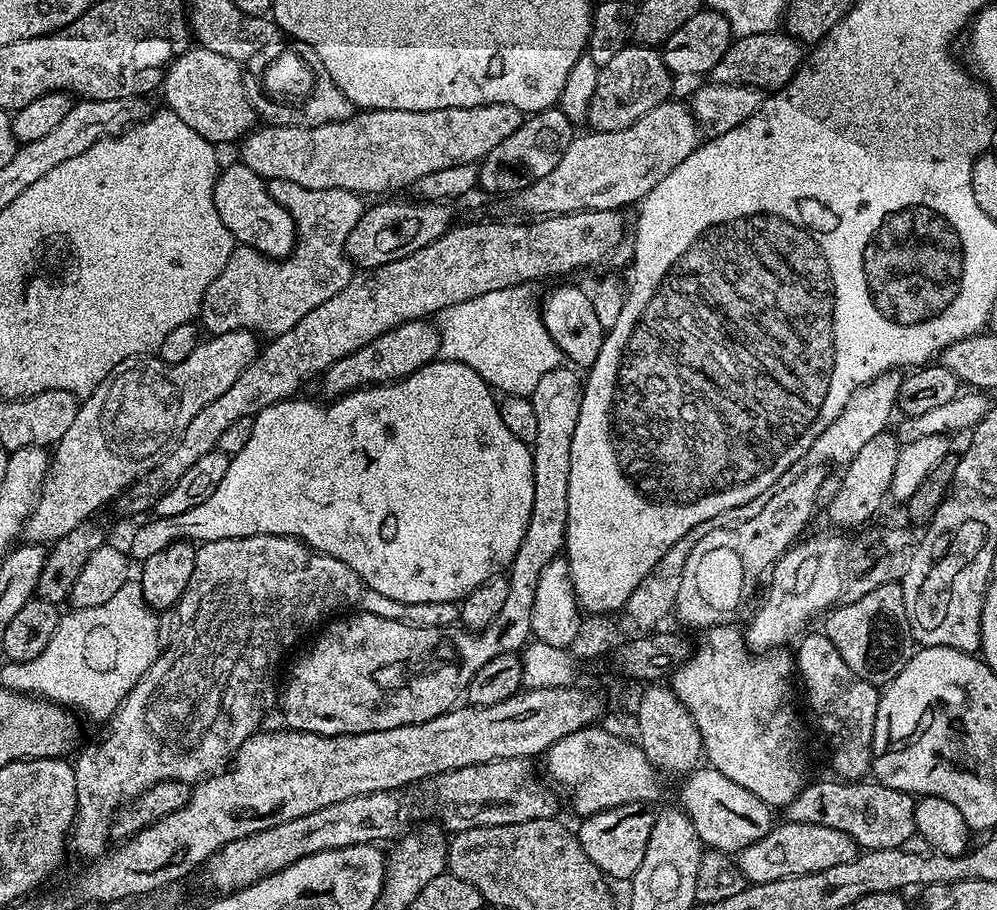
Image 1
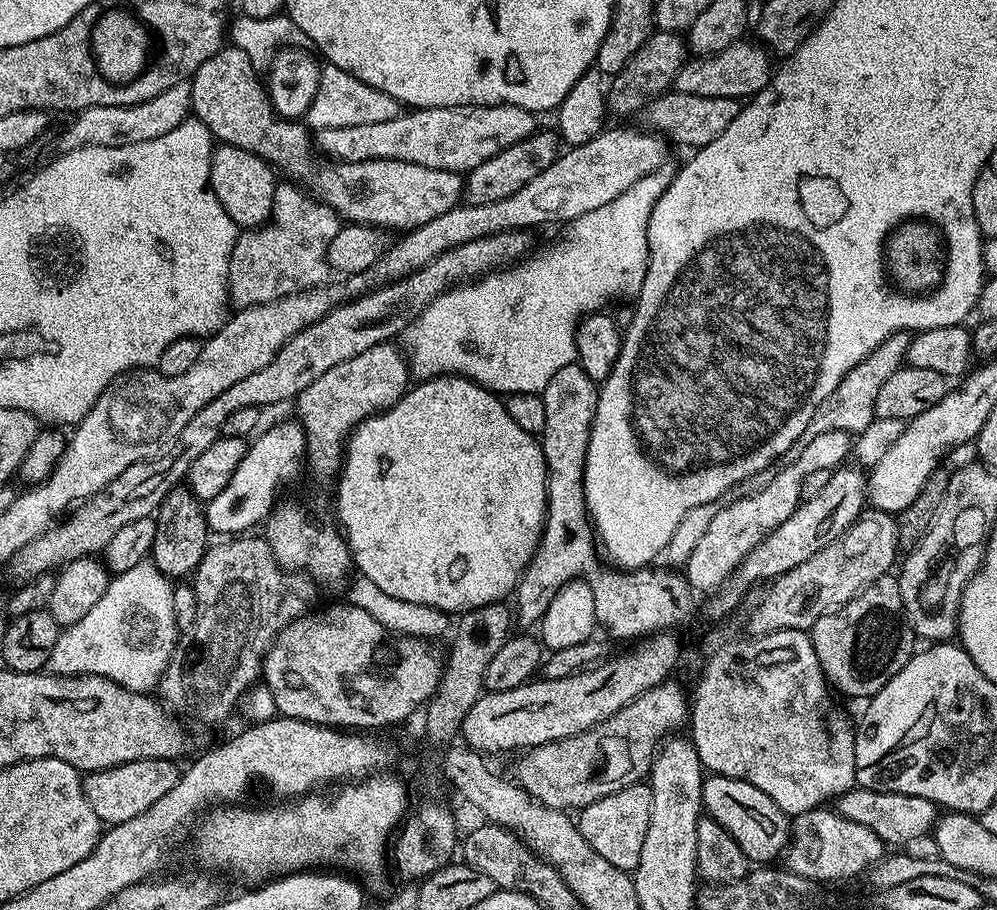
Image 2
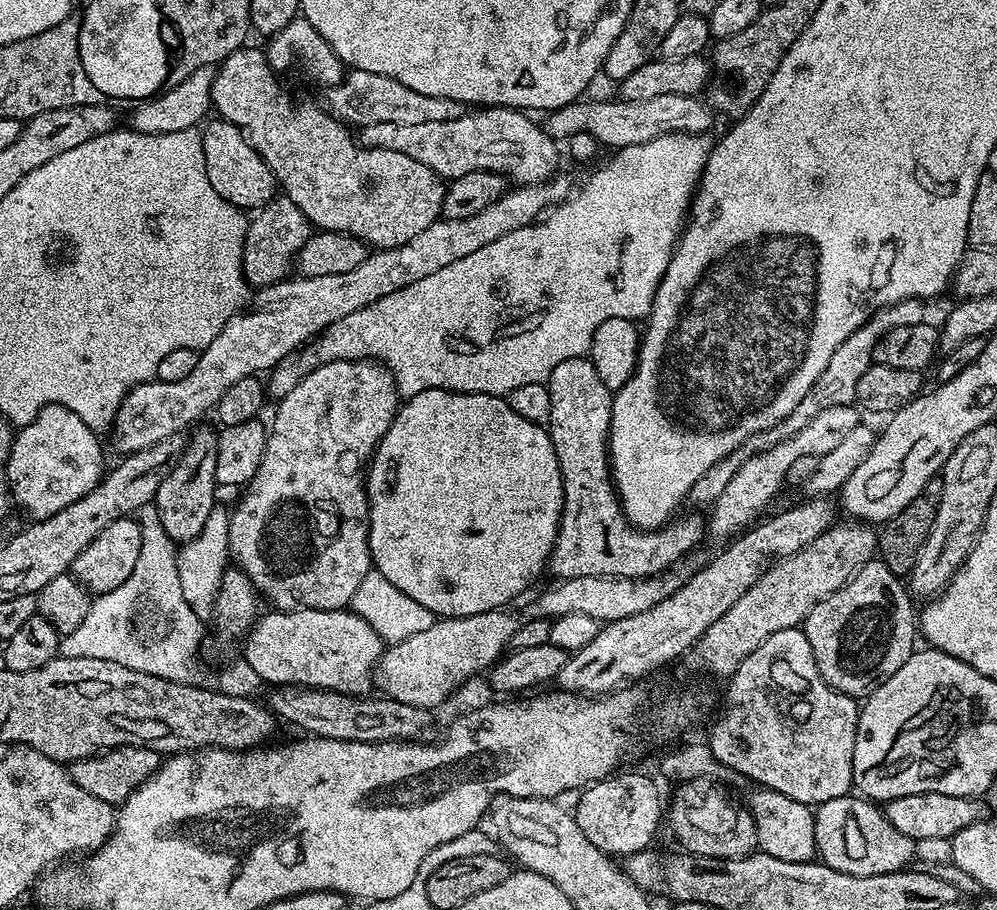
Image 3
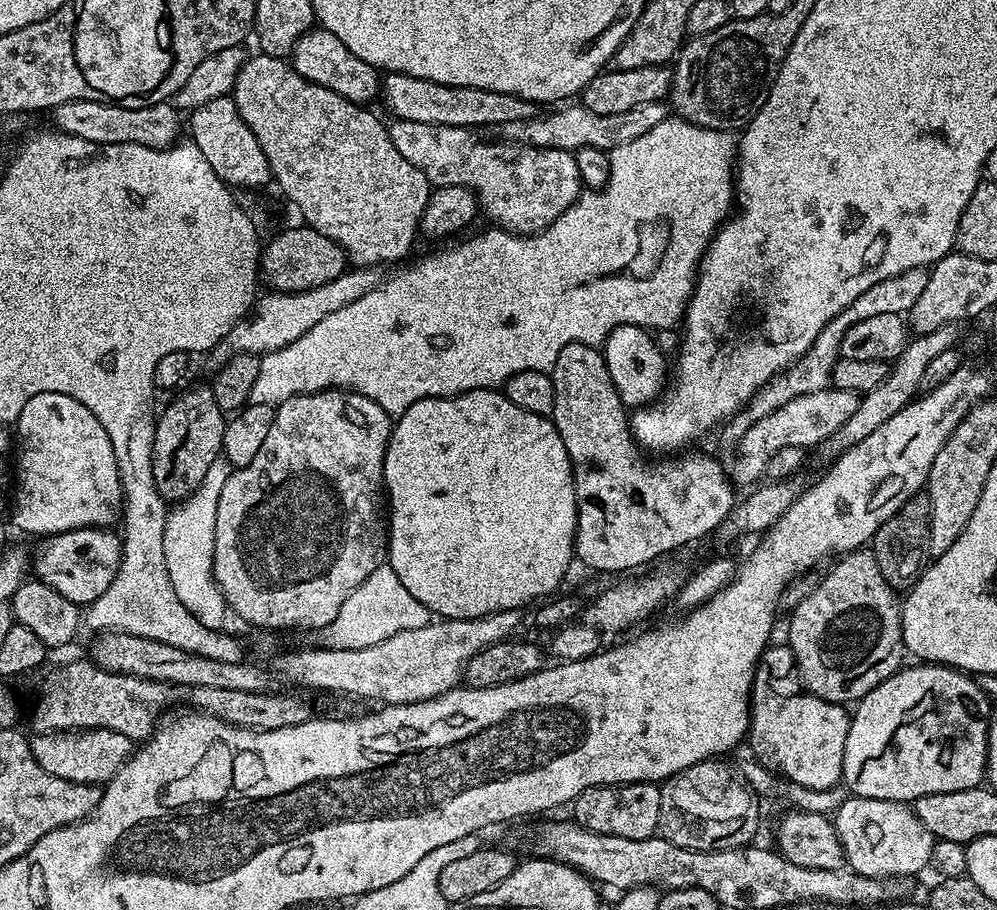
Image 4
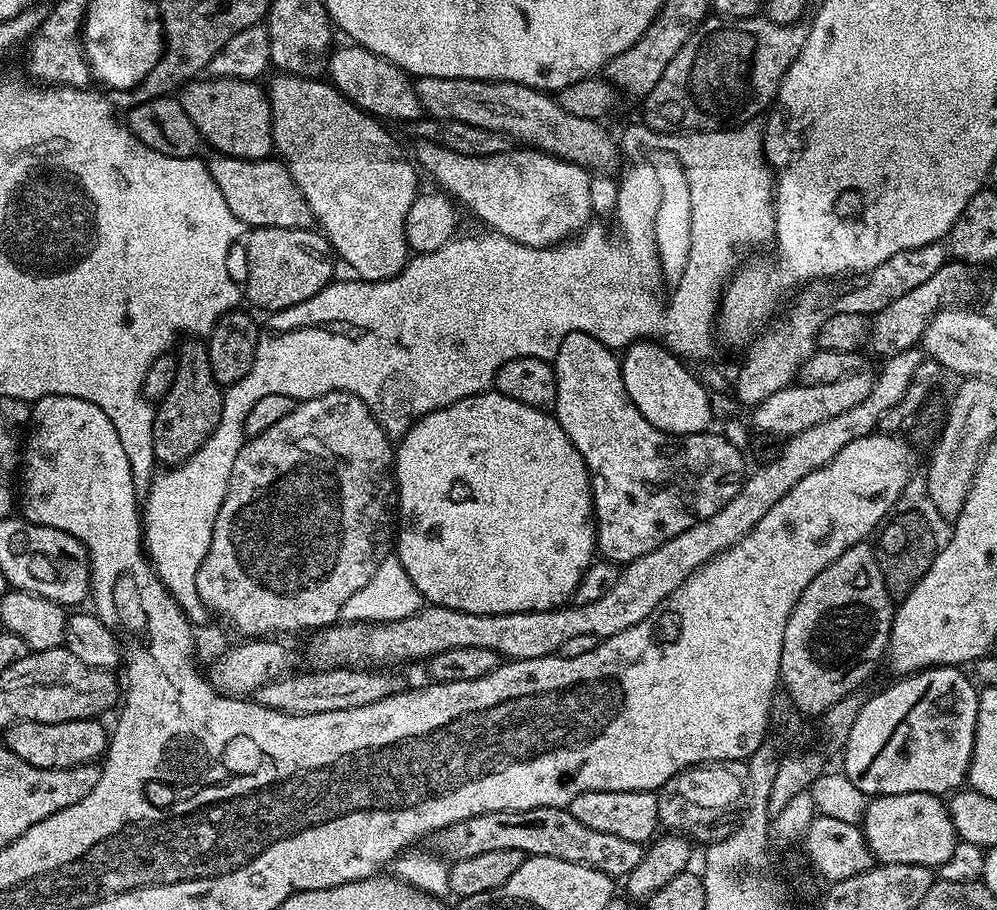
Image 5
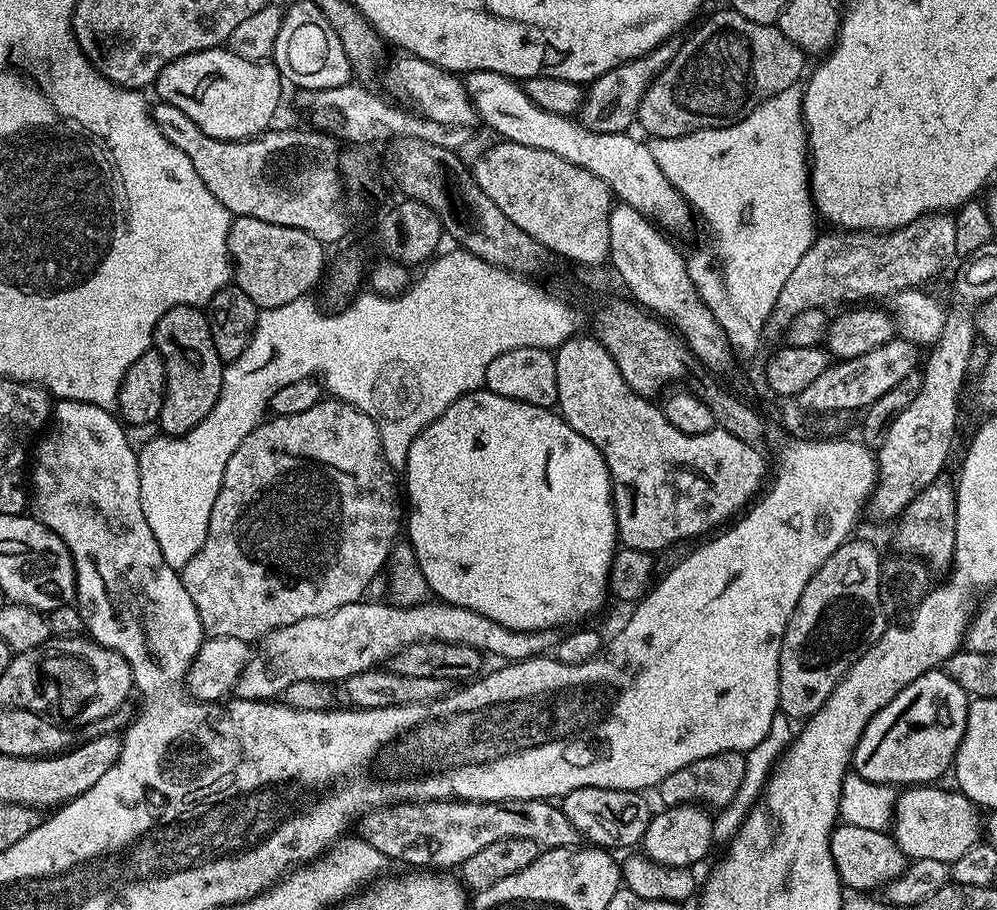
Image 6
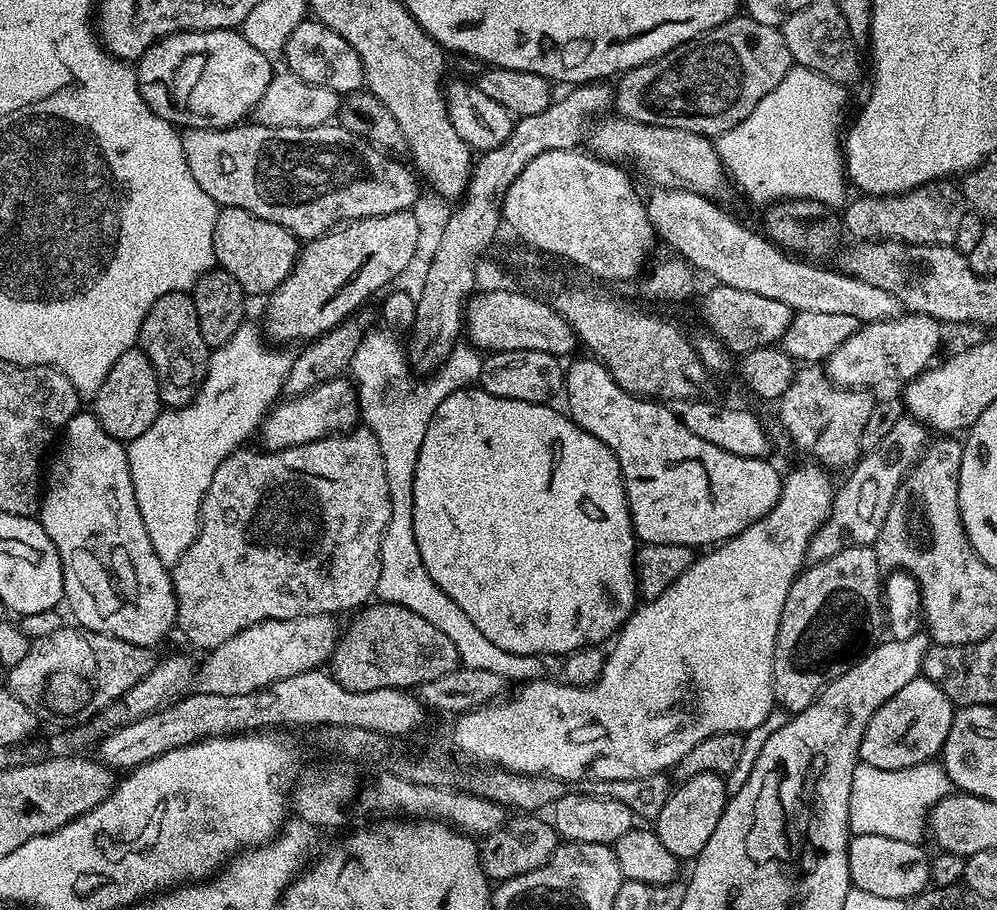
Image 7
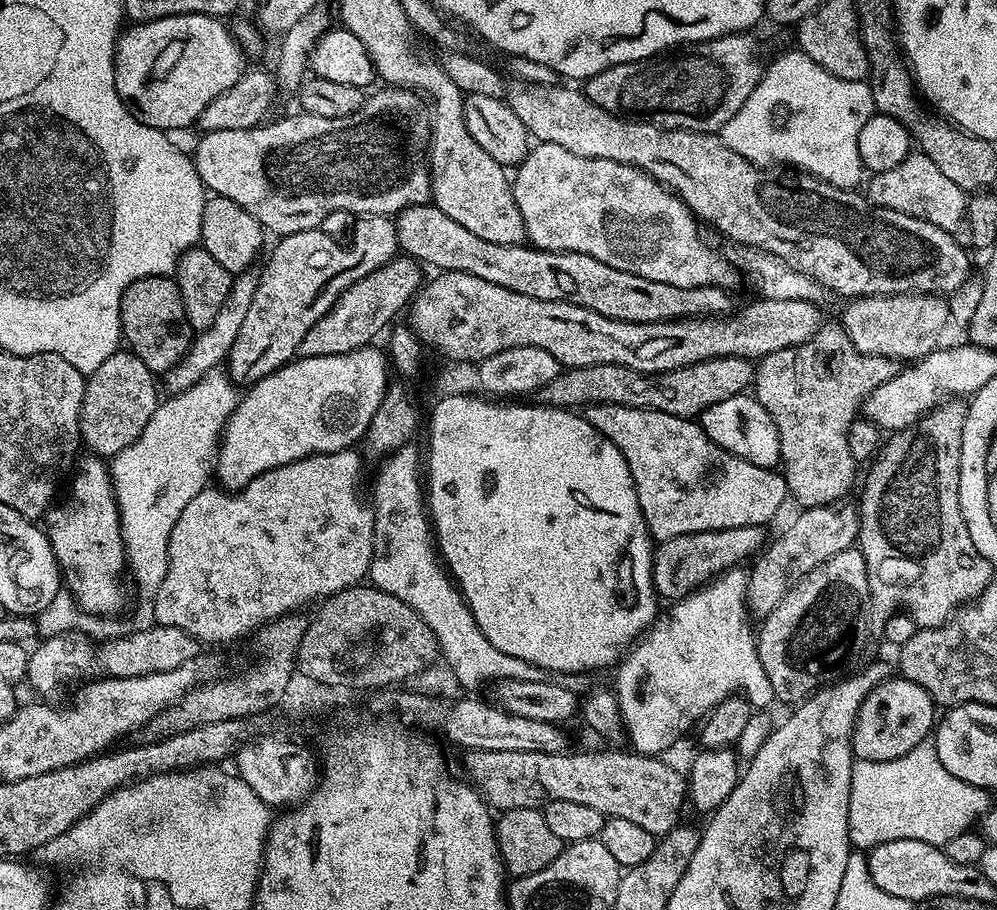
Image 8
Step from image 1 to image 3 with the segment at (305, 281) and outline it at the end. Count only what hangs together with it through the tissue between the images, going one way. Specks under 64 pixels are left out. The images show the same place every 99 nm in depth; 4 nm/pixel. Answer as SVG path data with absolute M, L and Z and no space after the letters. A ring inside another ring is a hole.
M283 194L273 195L272 199L249 219L244 249L242 250L242 270L253 289L259 290L285 279L293 271L296 255L308 241L314 229L308 219Z

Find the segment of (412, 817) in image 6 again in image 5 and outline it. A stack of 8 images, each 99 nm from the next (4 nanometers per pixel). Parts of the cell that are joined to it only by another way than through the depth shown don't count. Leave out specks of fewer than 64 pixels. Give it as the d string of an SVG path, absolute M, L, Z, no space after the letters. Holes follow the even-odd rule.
M567 807L478 814L443 828L435 833L435 840L435 851L452 862L474 858L474 854L487 854L489 850L518 850L525 857L545 856L585 864L613 878L627 878L634 866L642 862L645 850L644 844L626 842L626 838L602 834L602 830L590 830L590 826L582 826L582 822L578 822L578 818L574 818Z

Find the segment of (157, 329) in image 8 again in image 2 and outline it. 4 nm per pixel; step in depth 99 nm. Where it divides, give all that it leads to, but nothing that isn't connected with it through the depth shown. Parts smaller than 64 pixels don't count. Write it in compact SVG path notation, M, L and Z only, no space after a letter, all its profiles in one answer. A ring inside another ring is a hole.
M177 486L168 497L160 503L154 513L156 537L150 553L152 563L169 578L176 576L191 577L202 562L204 551L210 547L210 529L204 517L205 505L197 500L195 494L187 487Z

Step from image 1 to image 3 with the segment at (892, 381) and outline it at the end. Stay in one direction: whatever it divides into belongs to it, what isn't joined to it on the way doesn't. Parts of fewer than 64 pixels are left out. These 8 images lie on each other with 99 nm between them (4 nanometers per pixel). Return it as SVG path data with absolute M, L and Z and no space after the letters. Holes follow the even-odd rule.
M928 298L903 300L897 304L889 304L888 307L874 313L854 335L846 338L846 342L842 342L842 346L838 346L838 350L834 350L834 358L830 358L830 362L826 366L826 370L822 370L818 382L814 382L810 392L802 398L795 415L807 418L822 410L830 410L830 406L855 405L858 378L862 378L862 374L866 374L869 364L873 363L872 348L880 341L880 337L891 328L907 324L935 324L937 326L943 324L944 319L948 317L948 308L936 303L940 302L933 302Z

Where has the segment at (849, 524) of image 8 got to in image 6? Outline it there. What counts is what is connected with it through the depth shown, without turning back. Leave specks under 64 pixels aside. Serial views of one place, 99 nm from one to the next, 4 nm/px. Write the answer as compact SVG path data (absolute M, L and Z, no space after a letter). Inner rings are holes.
M949 315L945 319L944 325L942 326L942 334L939 339L936 340L935 344L931 345L927 349L928 357L923 357L922 360L922 371L919 373L920 377L920 389L918 394L914 394L914 402L910 402L910 406L906 406L906 410L902 410L902 414L898 414L898 418L894 418L894 423L890 425L890 430L886 434L886 438L882 442L882 446L875 453L876 457L876 490L874 493L874 504L876 500L876 512L884 520L889 520L889 522L895 521L899 517L900 513L903 512L904 507L907 506L909 502L912 501L916 496L920 494L922 490L926 490L926 486L930 486L937 479L941 477L943 472L940 472L944 468L944 463L948 460L948 455L952 452L952 443L956 440L956 419L960 416L960 387L964 384L964 379L969 379L970 373L968 370L967 363L970 357L970 350L978 345L978 333L976 330L976 325L971 319L968 320L964 316L952 316Z

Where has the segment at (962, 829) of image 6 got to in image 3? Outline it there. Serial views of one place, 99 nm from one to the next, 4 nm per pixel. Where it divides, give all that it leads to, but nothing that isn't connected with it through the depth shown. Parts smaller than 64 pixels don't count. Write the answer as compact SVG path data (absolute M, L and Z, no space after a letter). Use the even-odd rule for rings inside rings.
M849 794L842 798L830 798L830 802L819 805L814 815L814 838L816 839L817 857L826 866L834 870L842 870L846 874L890 874L891 872L903 872L913 863L916 854L916 845L913 840L906 838L906 834L885 818L883 811L873 801L861 798L856 794Z

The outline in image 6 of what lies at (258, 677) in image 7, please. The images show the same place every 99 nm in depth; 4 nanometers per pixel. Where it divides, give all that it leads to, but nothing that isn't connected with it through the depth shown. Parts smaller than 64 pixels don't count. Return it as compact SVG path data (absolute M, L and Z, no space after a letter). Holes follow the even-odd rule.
M361 598L352 604L338 606L338 610L330 610L330 614L302 618L268 633L259 641L260 649L251 653L248 665L236 679L235 699L272 702L283 697L286 686L294 686L294 682L313 680L335 685L354 674L387 665L402 649L427 640L465 644L489 657L501 656L501 661L515 662L545 655L558 639L555 631L510 630L484 614L443 602L425 602L413 608L402 608L390 602L367 604L366 601Z

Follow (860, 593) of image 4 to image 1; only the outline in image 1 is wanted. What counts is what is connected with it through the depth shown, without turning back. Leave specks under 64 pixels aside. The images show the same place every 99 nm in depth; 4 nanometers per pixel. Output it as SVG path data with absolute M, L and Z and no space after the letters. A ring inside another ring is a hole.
M899 582L883 584L862 598L833 607L823 620L822 631L830 638L830 642L834 642L838 654L842 654L842 662L846 662L846 666L850 666L858 678L871 684L888 685L902 670L902 666L906 666L914 651L906 602L902 598Z

